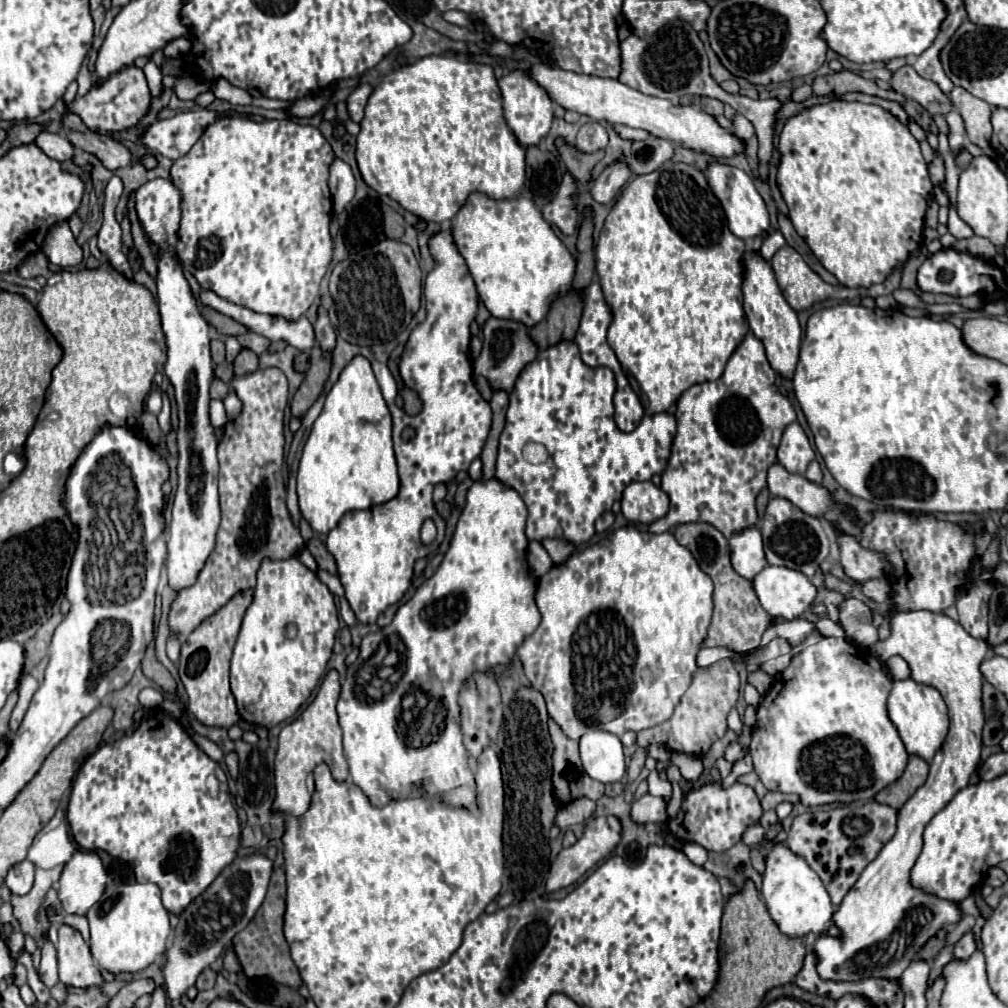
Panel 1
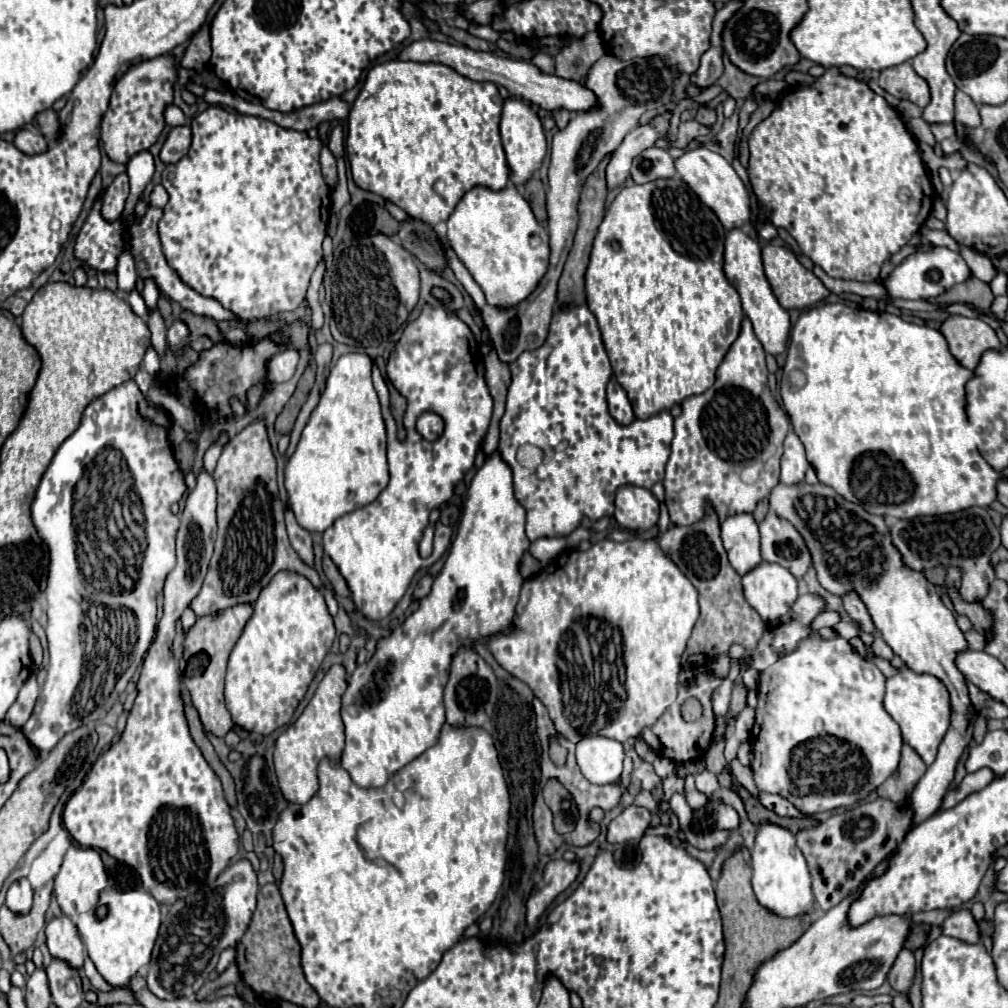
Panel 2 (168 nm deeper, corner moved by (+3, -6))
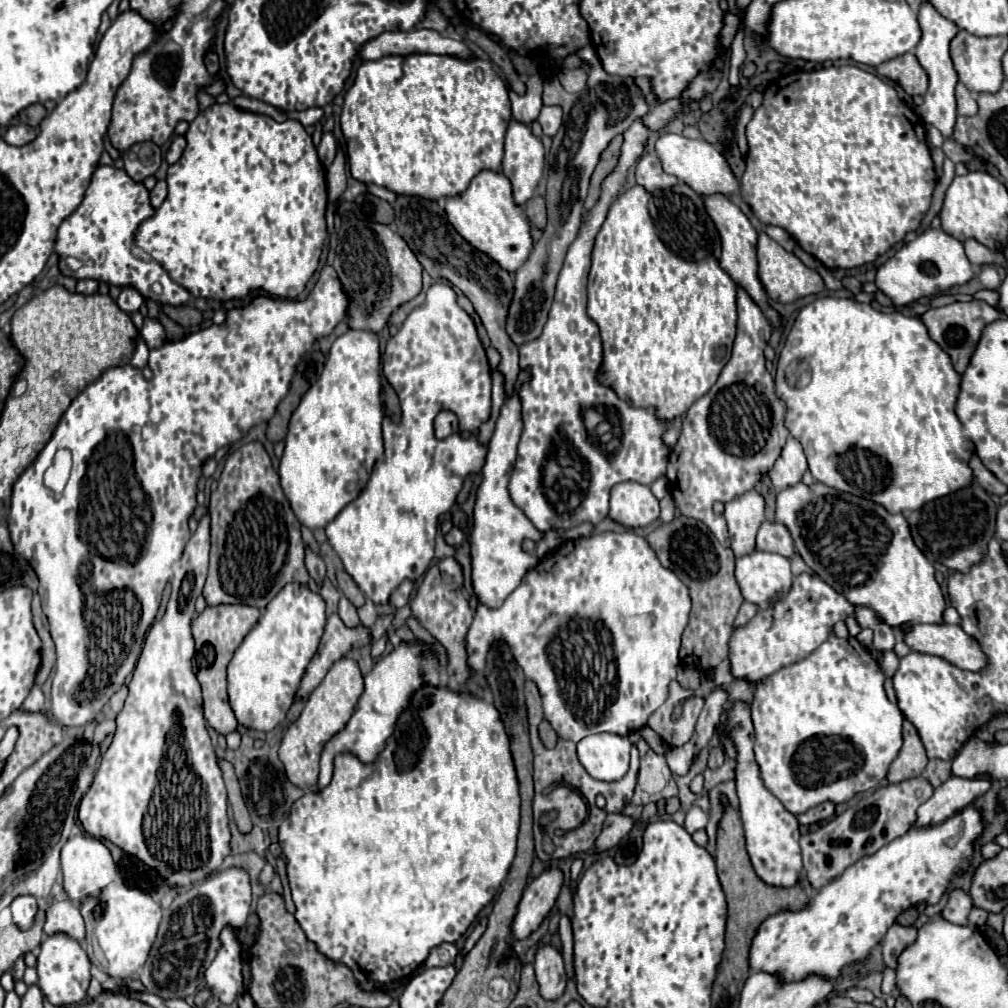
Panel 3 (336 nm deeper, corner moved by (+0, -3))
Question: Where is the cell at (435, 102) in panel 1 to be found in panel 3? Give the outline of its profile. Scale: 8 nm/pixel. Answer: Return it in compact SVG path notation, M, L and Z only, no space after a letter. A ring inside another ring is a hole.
M409 54L409 56L383 56L379 60L363 60L355 72L355 80L345 92L345 102L341 110L341 130L347 144L347 158L349 158L349 170L351 176L365 184L377 184L393 190L395 194L415 194L423 198L445 198L445 196L457 196L461 194L471 178L479 174L481 170L499 170L503 160L503 140L507 126L511 122L511 102L509 92L501 76L493 70L493 64L487 58L457 58L457 56L439 56L439 54Z

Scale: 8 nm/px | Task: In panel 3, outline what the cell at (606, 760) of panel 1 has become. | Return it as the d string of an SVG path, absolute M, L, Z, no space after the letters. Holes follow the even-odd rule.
M599 733L577 742L577 756L591 778L615 782L629 770L629 738L619 734Z

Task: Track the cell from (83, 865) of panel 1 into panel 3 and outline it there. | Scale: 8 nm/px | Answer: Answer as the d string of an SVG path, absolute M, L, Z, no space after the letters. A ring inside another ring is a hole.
M87 832L71 836L65 842L61 850L61 868L63 868L63 888L71 900L83 900L85 896L99 896L99 890L103 890L117 876L117 866L111 858L109 848L99 838Z

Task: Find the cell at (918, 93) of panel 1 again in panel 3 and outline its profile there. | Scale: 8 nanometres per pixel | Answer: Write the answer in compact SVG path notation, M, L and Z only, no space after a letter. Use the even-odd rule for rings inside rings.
M911 52L879 64L877 74L901 84L901 88L911 96L915 96L915 94L923 96L927 92L927 74L921 68L915 54L911 54Z

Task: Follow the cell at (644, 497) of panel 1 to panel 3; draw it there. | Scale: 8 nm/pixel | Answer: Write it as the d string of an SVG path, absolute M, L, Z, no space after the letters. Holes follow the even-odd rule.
M621 482L611 488L609 518L625 528L645 528L659 518L659 500L649 486L637 482Z

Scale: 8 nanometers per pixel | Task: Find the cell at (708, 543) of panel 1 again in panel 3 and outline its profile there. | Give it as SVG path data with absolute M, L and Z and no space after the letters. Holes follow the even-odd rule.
M679 516L669 524L659 524L645 536L645 540L657 554L659 562L675 572L675 576L689 588L693 608L679 650L681 664L693 666L697 670L715 668L727 658L727 642L733 630L733 620L743 604L743 596L733 574L733 550L721 546L721 542L703 522L687 516Z

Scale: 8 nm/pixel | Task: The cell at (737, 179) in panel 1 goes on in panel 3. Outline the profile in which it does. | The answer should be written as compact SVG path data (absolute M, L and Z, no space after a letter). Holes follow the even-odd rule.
M661 134L655 142L655 154L659 156L663 170L667 174L675 174L679 180L683 180L687 186L691 186L699 194L733 194L739 190L739 182L733 176L727 160L723 154L705 140L689 140L681 134Z

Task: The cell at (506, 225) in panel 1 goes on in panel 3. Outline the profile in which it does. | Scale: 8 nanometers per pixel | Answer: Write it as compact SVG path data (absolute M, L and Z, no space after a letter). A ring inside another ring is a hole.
M481 170L471 180L465 192L445 198L445 210L449 222L467 242L471 242L471 246L495 258L495 262L499 262L499 266L509 272L515 272L533 248L533 240L529 234L531 224L523 216L523 208L513 202L511 182L503 172Z

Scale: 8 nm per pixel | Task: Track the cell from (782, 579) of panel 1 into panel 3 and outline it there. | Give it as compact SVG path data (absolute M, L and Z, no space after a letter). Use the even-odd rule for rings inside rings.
M755 550L735 560L735 578L743 598L763 608L773 598L787 594L793 574L787 558Z

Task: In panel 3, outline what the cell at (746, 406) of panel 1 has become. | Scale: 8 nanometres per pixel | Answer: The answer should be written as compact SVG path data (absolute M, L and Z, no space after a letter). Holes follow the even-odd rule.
M737 286L737 314L739 314L737 338L733 344L731 360L723 368L719 380L711 386L711 390L687 410L683 418L683 432L669 456L669 466L667 466L671 494L681 514L705 522L713 535L726 547L731 545L727 524L723 515L715 515L713 504L729 502L731 498L751 490L761 480L761 474L771 470L783 442L789 436L789 430L785 428L783 422L785 402L775 396L773 376L767 372L765 356L763 356L763 348L767 346L771 336L771 326L767 316L759 308L759 304L741 286Z

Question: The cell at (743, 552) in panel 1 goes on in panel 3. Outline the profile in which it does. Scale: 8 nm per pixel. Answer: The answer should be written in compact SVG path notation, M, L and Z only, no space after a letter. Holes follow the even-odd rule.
M757 488L733 498L725 504L723 512L729 534L731 534L731 550L735 556L745 556L755 550L755 536L765 520L765 500L757 492Z

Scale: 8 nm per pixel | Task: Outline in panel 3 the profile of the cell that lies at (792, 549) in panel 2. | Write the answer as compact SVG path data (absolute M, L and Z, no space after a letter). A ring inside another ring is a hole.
M763 522L757 532L757 544L755 550L761 552L775 552L785 558L789 558L795 552L795 546L791 542L791 534L787 534L787 528L779 522Z

